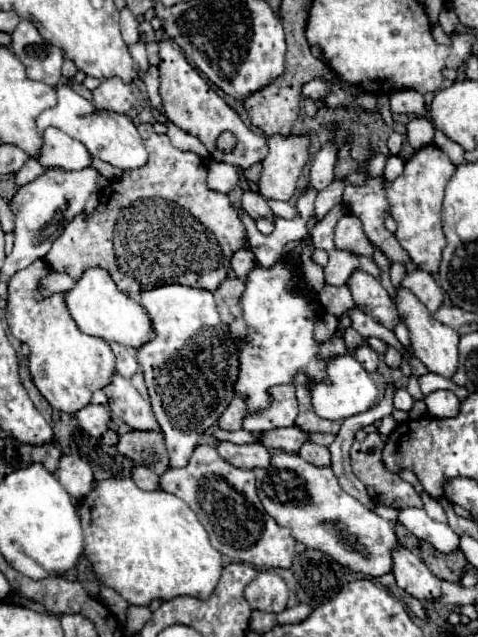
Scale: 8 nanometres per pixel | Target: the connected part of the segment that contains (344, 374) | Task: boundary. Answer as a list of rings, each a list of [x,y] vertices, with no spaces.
[[[344,354],[344,356],[336,356],[336,358],[328,360],[326,382],[312,382],[310,396],[312,396],[314,412],[320,418],[344,420],[344,418],[350,418],[354,414],[360,414],[360,412],[366,412],[368,408],[372,408],[372,404],[376,402],[376,396],[378,396],[378,388],[370,380],[370,374],[362,368],[362,364],[354,356]]]

